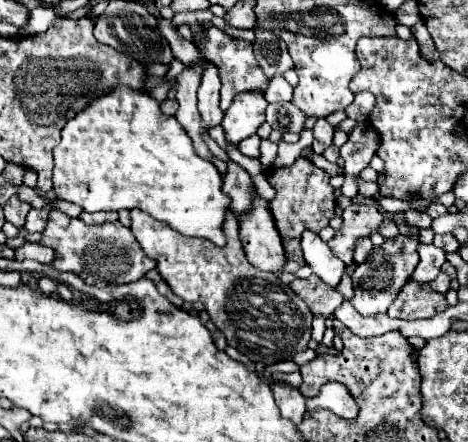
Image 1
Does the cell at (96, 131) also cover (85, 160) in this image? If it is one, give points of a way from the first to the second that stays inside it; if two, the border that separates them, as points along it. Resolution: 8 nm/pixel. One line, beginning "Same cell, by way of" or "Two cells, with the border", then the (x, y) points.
Same cell, by way of (90, 145)

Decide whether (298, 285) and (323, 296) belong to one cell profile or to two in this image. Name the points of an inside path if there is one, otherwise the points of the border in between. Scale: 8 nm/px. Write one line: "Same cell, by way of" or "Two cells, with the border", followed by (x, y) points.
Same cell, by way of (317, 295)

